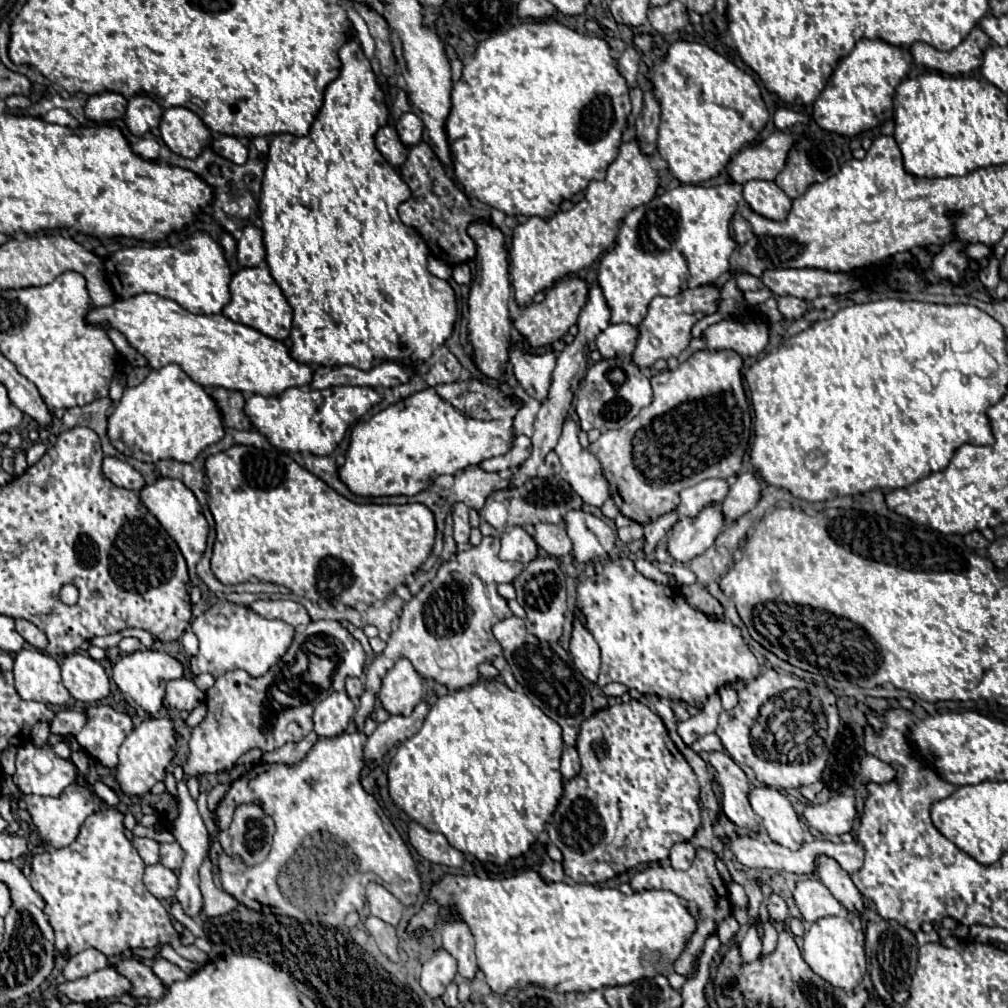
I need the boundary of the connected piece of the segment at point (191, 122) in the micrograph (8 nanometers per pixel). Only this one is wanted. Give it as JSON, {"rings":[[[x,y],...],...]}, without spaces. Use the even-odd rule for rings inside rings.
{"rings":[[[167,108],[159,130],[167,148],[183,158],[197,158],[213,140],[209,128],[189,108]]]}

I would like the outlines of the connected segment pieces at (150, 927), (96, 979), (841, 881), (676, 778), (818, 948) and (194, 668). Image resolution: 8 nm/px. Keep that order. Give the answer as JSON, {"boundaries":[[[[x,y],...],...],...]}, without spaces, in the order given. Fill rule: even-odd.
{"boundaries":[[[[105,808],[97,814],[91,814],[77,840],[65,848],[49,848],[43,854],[37,854],[31,858],[31,886],[43,896],[45,900],[45,914],[49,916],[49,922],[55,930],[55,950],[57,954],[73,956],[81,950],[87,948],[97,948],[105,956],[115,956],[125,950],[135,950],[135,948],[155,948],[157,944],[169,944],[175,948],[177,954],[183,958],[189,958],[191,962],[205,964],[209,962],[207,954],[201,952],[195,946],[183,946],[177,930],[173,928],[167,910],[163,904],[143,886],[143,870],[145,862],[141,860],[139,852],[131,844],[131,840],[125,836],[125,826],[123,826],[123,812],[119,808]],[[113,912],[121,912],[119,920],[111,920]]],[[[107,966],[103,970],[77,978],[73,982],[65,980],[65,982],[57,984],[55,988],[59,994],[65,994],[73,1002],[93,1002],[93,1000],[117,998],[117,996],[129,992],[131,984],[115,968]]],[[[825,854],[817,856],[815,862],[815,876],[831,890],[831,894],[851,912],[851,914],[859,914],[863,908],[863,900],[859,890],[855,888],[851,876],[841,870],[841,866],[837,862],[833,862],[833,858],[825,858]]],[[[637,700],[599,710],[581,724],[575,746],[581,758],[581,774],[565,782],[565,794],[545,828],[551,842],[563,854],[567,878],[601,884],[641,862],[663,860],[673,844],[693,838],[701,824],[697,776],[671,742],[663,720],[655,712]]],[[[839,914],[839,916],[825,916],[819,918],[817,922],[813,922],[809,926],[809,930],[803,936],[803,958],[809,964],[809,968],[821,976],[825,982],[829,982],[831,986],[843,988],[845,992],[853,992],[865,972],[867,972],[867,964],[865,964],[865,950],[857,940],[857,930],[851,926],[849,916],[847,914]]],[[[223,600],[213,604],[209,610],[193,620],[193,632],[199,638],[199,652],[197,656],[191,656],[191,672],[195,676],[209,672],[219,678],[229,670],[241,668],[257,678],[263,676],[271,666],[275,666],[277,660],[287,652],[295,628],[281,620],[261,618],[259,614],[253,614],[253,610],[249,610],[247,606]]]]}

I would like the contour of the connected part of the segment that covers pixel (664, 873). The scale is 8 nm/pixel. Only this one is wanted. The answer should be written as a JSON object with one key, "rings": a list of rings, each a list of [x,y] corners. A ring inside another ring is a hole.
{"rings":[[[697,848],[697,856],[691,864],[689,870],[685,872],[679,872],[679,870],[673,870],[671,866],[649,866],[645,868],[643,872],[637,872],[633,878],[631,878],[631,886],[641,892],[641,890],[651,890],[651,888],[661,888],[661,890],[671,890],[675,892],[677,896],[689,900],[697,920],[699,920],[699,926],[697,926],[697,932],[691,936],[685,952],[681,954],[681,958],[675,962],[675,972],[685,976],[685,978],[693,978],[695,976],[695,958],[703,952],[703,944],[705,940],[717,932],[719,924],[731,916],[731,902],[729,902],[729,890],[725,886],[725,880],[721,878],[717,866],[715,866],[715,852],[713,850],[705,850],[705,848]]]}

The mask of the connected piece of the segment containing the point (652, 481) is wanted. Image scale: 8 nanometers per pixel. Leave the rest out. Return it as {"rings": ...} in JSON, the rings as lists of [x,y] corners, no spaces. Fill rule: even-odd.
{"rings":[[[699,350],[677,370],[663,370],[651,378],[655,400],[637,418],[619,430],[607,430],[591,444],[593,456],[601,462],[609,482],[611,498],[631,520],[647,524],[679,506],[679,492],[707,478],[731,478],[741,470],[743,454],[751,436],[751,412],[741,382],[743,358],[735,350]],[[639,428],[647,428],[647,474],[633,464],[633,438]]]}

